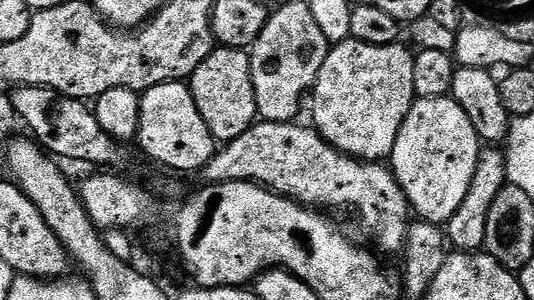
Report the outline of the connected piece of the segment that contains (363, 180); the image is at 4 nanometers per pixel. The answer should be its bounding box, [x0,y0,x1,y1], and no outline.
[203,121,410,244]

